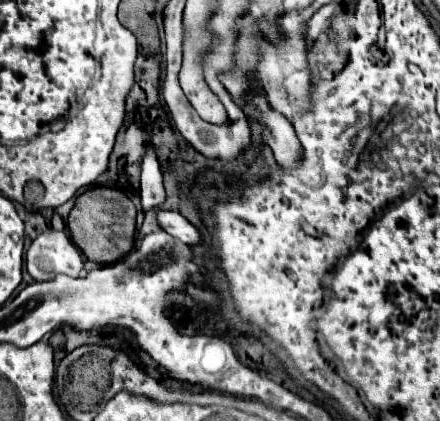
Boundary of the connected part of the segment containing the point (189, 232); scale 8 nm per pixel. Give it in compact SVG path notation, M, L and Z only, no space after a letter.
M161 210L161 212L157 214L157 220L159 220L159 226L161 226L165 232L169 232L171 236L183 240L185 244L195 246L195 244L201 242L199 230L197 230L187 218L183 218L179 212L165 212L165 210Z

